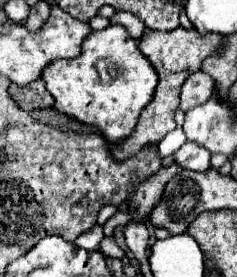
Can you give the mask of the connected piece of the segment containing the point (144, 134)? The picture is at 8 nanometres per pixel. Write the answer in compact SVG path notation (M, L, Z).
M176 27L174 31L150 31L146 29L144 35L138 41L140 51L150 59L150 63L156 67L160 83L156 87L156 93L152 97L152 101L148 103L148 107L144 107L144 113L140 113L140 121L136 131L120 143L120 147L112 147L112 155L116 159L128 159L130 155L138 153L142 147L146 147L148 143L158 143L164 139L164 135L168 131L172 131L176 127L174 123L174 111L180 103L180 87L186 81L186 77L194 71L200 69L202 61L212 55L216 51L216 47L220 45L220 35L200 35L194 27L192 29L184 29L184 27Z

